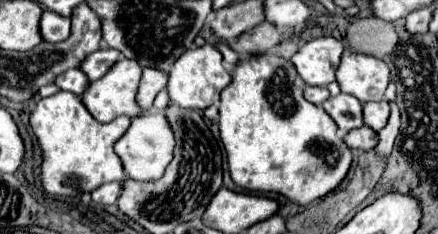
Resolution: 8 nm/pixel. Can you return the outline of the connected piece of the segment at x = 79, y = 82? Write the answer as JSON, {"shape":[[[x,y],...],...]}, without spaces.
{"shape":[[[69,69],[69,71],[61,73],[55,79],[55,85],[61,87],[63,91],[71,91],[75,95],[83,95],[87,85],[89,85],[89,79],[87,79],[87,75],[81,69]]]}

